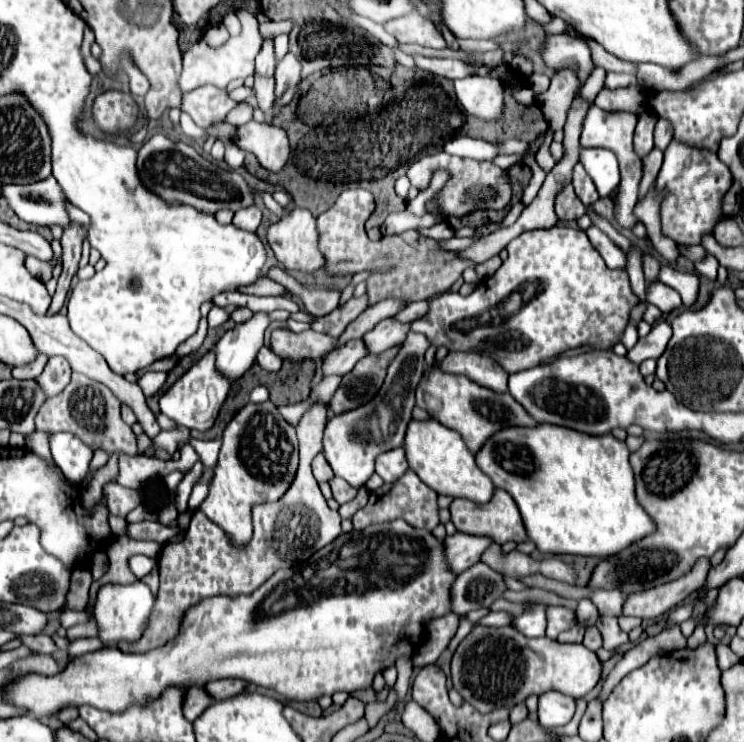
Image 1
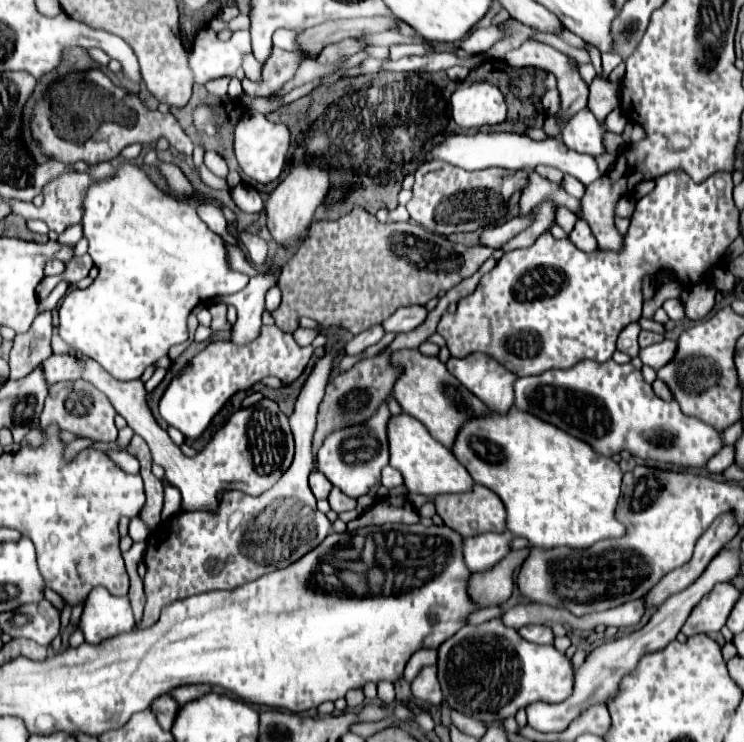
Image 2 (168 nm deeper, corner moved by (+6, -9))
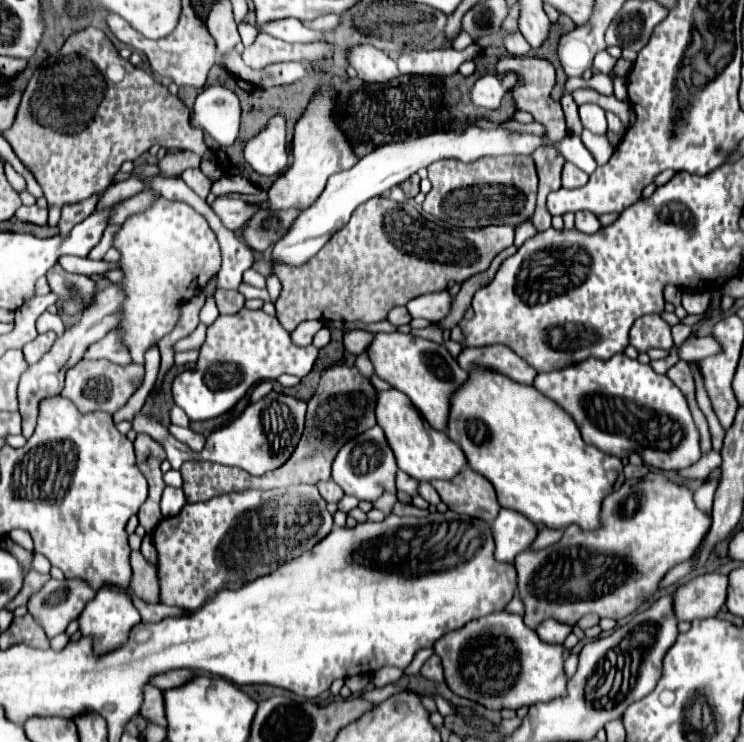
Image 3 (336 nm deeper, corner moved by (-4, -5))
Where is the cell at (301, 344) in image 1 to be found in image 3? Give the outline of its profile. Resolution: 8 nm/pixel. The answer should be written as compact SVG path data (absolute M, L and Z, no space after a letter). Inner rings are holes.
M242 309L236 315L220 315L208 327L196 367L182 371L174 379L174 403L188 415L190 421L214 419L232 409L254 383L278 379L284 373L306 377L316 359L318 349L314 345L294 345L290 333L278 323L278 319L264 311Z

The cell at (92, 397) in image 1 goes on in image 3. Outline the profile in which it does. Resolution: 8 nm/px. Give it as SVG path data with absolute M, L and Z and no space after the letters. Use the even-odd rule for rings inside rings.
M78 361L72 369L66 373L66 385L62 389L62 397L70 399L80 413L94 413L94 411L106 411L114 415L118 409L126 405L126 401L132 395L132 377L142 383L144 367L138 365L112 365L110 361Z

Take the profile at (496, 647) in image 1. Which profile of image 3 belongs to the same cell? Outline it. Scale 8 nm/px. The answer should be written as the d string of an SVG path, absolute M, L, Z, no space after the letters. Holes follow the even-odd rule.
M496 611L488 617L470 621L464 629L436 641L434 651L442 659L444 679L450 691L486 709L520 709L566 695L564 647L540 641L536 631L526 627L520 615Z

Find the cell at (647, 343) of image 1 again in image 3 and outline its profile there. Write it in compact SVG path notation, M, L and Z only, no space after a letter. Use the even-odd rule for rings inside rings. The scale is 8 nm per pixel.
M692 337L678 345L678 357L686 363L700 361L704 357L710 357L716 351L720 351L720 345L716 345L712 337Z

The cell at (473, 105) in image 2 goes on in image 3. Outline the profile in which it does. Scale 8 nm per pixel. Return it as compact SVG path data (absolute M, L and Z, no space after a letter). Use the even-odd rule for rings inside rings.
M484 75L480 77L474 87L470 89L470 101L476 107L484 107L484 109L498 109L502 105L506 89L502 87L502 83L498 81L498 77L494 75Z

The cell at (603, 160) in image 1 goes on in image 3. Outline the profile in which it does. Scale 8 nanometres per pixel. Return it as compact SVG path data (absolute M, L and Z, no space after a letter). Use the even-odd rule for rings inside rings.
M468 127L464 131L448 131L448 133L432 133L426 137L408 137L406 141L398 141L394 145L384 145L374 149L370 155L362 157L352 169L348 171L340 171L336 175L332 175L326 183L324 193L316 199L316 203L300 213L294 223L290 225L290 229L286 231L286 235L276 241L274 249L272 249L272 271L278 263L290 265L290 267L300 267L304 265L308 259L312 259L328 241L330 237L342 229L348 219L350 213L362 205L364 201L392 189L392 185L398 185L402 181L406 181L410 175L414 175L418 169L428 167L434 161L440 159L458 159L462 163L474 163L482 157L498 157L498 155L532 155L538 147L554 147L568 163L574 163L578 169L582 169L584 173L594 173L598 163L592 157L592 153L584 147L582 139L578 135L566 135L562 141L550 141L548 137L538 137L532 133L516 133L516 131L508 131L508 129L478 129L478 127Z

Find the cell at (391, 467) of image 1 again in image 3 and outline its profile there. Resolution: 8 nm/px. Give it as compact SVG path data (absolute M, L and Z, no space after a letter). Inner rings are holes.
M404 471L396 473L396 489L398 491L404 491L408 495L416 495L416 487L418 487L418 481L414 481L410 475L406 475Z

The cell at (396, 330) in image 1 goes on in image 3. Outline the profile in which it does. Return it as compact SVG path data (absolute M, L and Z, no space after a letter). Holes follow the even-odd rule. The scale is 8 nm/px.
M440 291L440 293L428 293L408 301L406 309L412 315L412 319L422 317L422 319L428 319L430 323L438 323L446 317L450 303L452 303L452 297L448 295L448 291Z

